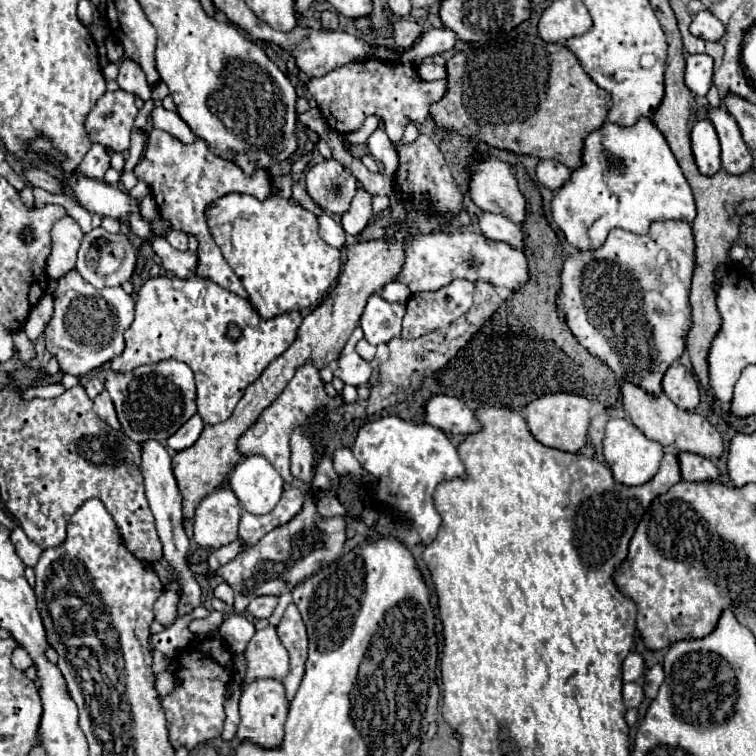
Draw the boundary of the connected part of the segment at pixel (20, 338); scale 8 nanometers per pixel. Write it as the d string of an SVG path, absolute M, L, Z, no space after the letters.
M24 329L12 331L12 339L14 339L14 345L18 347L18 357L20 357L20 361L32 361L32 359L36 357L34 343L26 337Z

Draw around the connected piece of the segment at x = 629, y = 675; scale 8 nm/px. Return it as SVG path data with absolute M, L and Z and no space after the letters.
M630 653L626 659L624 659L624 665L622 665L622 681L628 683L628 681L636 681L640 679L644 673L644 661L640 655L636 653Z

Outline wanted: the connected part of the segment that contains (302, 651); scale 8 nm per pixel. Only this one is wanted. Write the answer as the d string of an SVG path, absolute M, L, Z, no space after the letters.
M290 603L286 607L286 613L280 625L276 627L276 631L278 631L278 639L282 641L282 645L286 647L290 655L290 673L284 677L282 685L286 689L286 699L292 701L302 683L304 663L308 657L308 633L306 633L304 621L296 603Z

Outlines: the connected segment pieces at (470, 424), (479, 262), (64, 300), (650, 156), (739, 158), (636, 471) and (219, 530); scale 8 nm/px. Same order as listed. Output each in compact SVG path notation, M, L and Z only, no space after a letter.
M434 395L428 399L424 405L424 421L446 435L468 435L480 429L474 411L464 401L450 395Z
M472 229L408 233L404 237L404 255L406 261L396 281L404 283L412 295L420 291L438 291L440 287L452 283L452 279L466 279L472 283L484 279L496 287L506 287L510 291L520 289L528 281L528 267L522 251L514 249L508 243L486 239L482 233Z
M72 269L58 279L54 291L54 313L46 323L46 349L58 357L62 373L78 375L100 367L124 349L124 331L134 319L134 299L122 287L96 289Z
M640 117L632 127L620 127L604 121L602 127L586 135L582 149L582 165L572 171L572 177L560 187L552 199L552 219L566 235L568 243L576 249L598 249L610 229L620 227L632 233L646 233L652 221L680 219L692 223L696 217L696 205L692 191L682 175L682 169L672 155L664 135L654 127L648 117Z
M708 107L706 119L716 127L720 145L722 145L722 167L732 173L740 175L752 167L752 155L742 139L740 127L734 117L722 107Z
M610 419L604 435L604 459L612 469L612 475L618 483L624 485L642 485L652 479L660 467L664 447L648 439L632 421L628 419Z
M230 489L206 495L194 513L194 541L200 547L218 549L238 537L240 503Z

